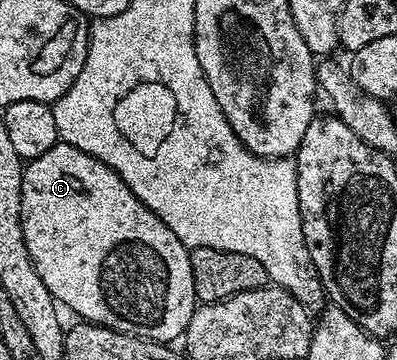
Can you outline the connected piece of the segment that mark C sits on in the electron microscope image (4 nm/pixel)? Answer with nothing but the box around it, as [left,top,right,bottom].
[22,143,196,343]

